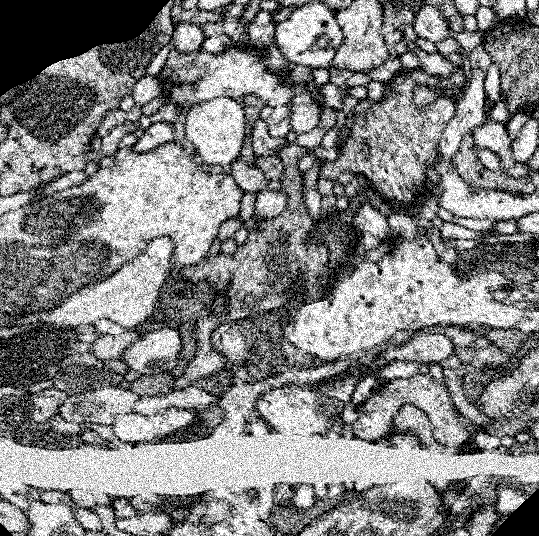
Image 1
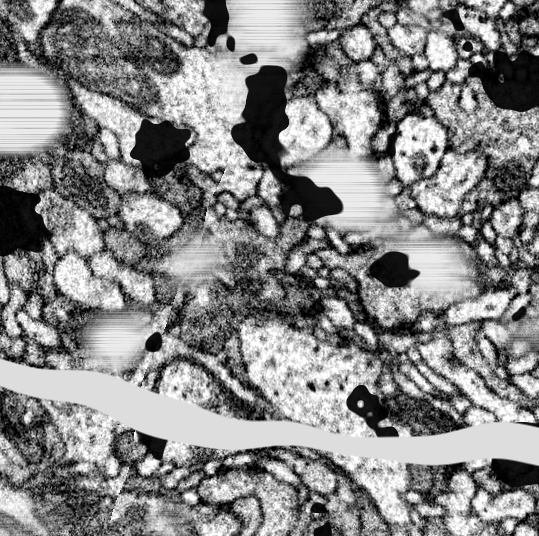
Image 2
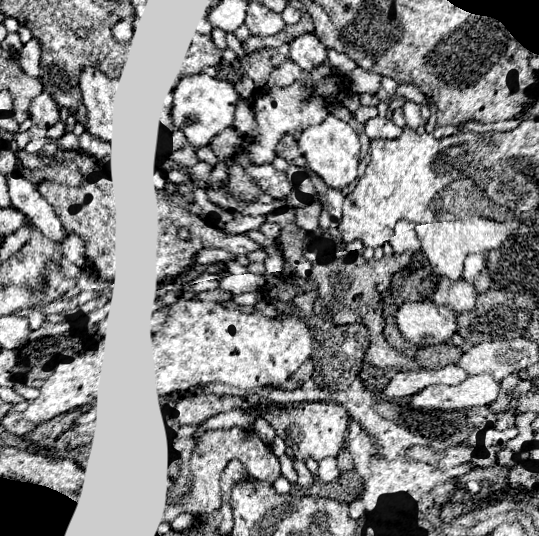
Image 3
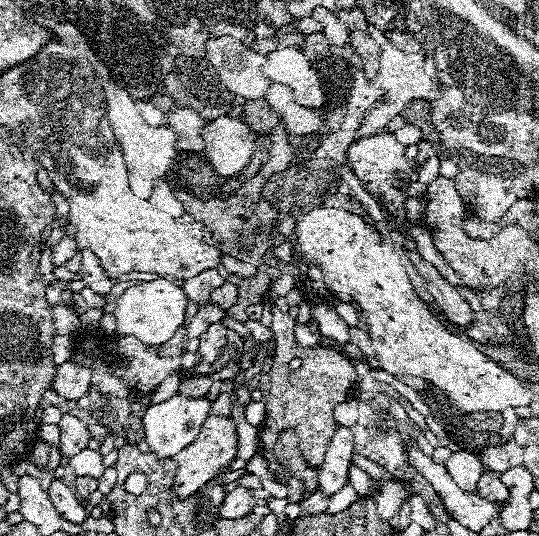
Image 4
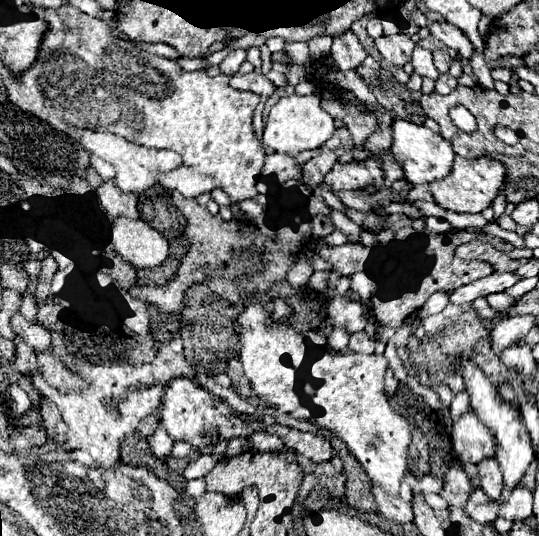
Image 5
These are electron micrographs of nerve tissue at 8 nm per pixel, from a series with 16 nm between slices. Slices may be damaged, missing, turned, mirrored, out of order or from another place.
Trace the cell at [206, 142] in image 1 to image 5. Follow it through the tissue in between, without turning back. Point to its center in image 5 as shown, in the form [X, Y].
[297, 124]

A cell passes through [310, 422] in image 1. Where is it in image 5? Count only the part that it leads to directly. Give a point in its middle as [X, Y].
[187, 413]

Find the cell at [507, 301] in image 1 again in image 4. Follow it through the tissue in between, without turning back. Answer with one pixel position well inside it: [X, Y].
[521, 436]

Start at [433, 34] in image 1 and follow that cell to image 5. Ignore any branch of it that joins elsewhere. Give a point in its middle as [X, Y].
[526, 215]

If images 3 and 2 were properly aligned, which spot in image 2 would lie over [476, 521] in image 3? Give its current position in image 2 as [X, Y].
[8, 453]

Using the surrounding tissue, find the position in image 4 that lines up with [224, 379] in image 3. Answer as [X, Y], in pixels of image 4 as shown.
[408, 284]

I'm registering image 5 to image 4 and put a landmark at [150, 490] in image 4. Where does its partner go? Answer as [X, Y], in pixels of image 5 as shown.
[478, 133]

